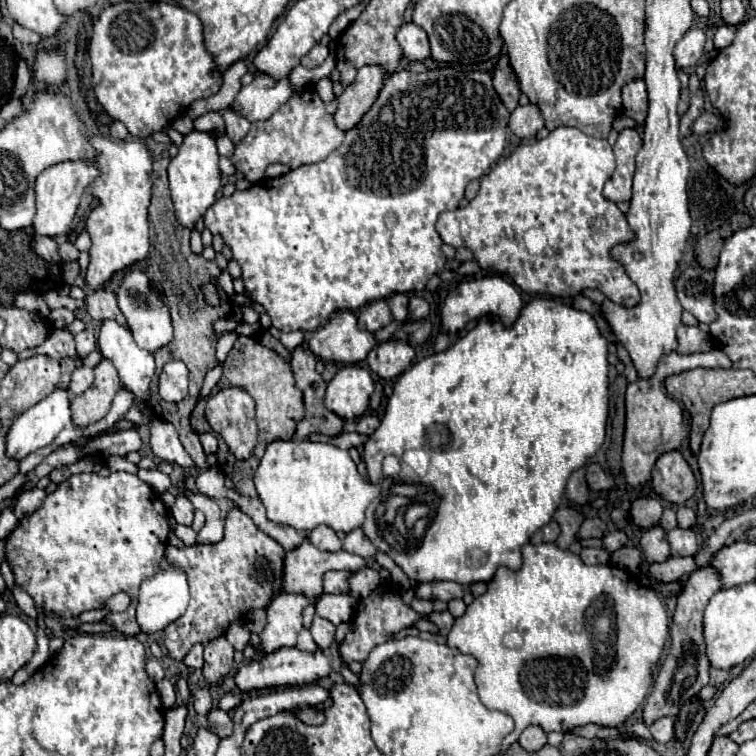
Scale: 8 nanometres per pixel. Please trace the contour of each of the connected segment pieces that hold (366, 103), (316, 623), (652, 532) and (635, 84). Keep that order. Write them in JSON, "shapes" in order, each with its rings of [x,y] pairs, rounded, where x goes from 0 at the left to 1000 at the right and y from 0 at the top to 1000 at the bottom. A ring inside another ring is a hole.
{"shapes":[[[[478,90],[467,111],[462,111],[446,130],[443,164],[451,172],[464,172],[496,135],[507,114],[507,90]]],[[[417,812],[414,825],[411,825],[409,833],[411,833],[411,841],[414,841],[417,852],[419,852],[425,860],[433,860],[433,857],[438,854],[440,841],[443,841],[443,828],[440,828],[435,820],[430,820],[430,817],[425,817],[425,815]]],[[[874,696],[853,701],[853,706],[848,709],[848,728],[851,728],[853,741],[858,746],[864,746],[864,743],[880,743],[885,738],[882,704]]],[[[837,106],[835,111],[824,114],[824,148],[837,156],[845,167],[853,164],[856,156],[856,122],[851,106]]]]}

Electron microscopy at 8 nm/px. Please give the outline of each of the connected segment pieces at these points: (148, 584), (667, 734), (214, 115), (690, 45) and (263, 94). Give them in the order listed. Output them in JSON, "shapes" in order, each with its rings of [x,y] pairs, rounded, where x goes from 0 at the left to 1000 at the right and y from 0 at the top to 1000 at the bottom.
{"shapes":[[[[224,749],[210,754],[205,762],[189,767],[181,799],[181,823],[189,836],[213,836],[221,825],[231,823],[250,799],[247,759]]],[[[877,950],[877,952],[869,952],[866,958],[861,958],[861,971],[864,971],[864,979],[872,981],[872,984],[882,984],[890,979],[893,968],[890,968],[890,950]]],[[[274,148],[269,153],[263,153],[258,161],[255,161],[258,172],[263,175],[279,175],[279,177],[298,177],[298,164],[295,164],[295,156],[290,148]]],[[[914,37],[903,53],[893,61],[893,82],[898,90],[906,87],[922,87],[927,74],[930,74],[930,61],[933,61],[933,40],[927,37]]],[[[340,98],[332,111],[319,116],[308,135],[308,143],[313,148],[321,148],[321,153],[327,153],[327,159],[332,161],[353,159],[361,153],[361,148],[380,138],[390,122],[393,119],[385,114],[382,103],[361,106],[353,98]]]]}

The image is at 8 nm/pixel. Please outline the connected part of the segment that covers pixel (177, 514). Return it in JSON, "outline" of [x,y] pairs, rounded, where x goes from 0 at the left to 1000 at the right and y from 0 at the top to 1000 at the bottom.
{"outline":[[[234,656],[229,672],[226,672],[226,680],[229,685],[234,688],[234,693],[245,693],[245,696],[253,696],[255,690],[255,667],[245,659],[245,656]]]}

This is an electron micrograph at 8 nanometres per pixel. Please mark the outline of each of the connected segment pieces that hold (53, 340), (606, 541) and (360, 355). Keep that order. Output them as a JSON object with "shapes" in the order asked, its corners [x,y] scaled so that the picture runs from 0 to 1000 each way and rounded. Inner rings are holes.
{"shapes":[[[[73,435],[70,439],[52,460],[28,466],[24,468],[24,474],[34,475],[38,474],[41,468],[62,468],[62,471],[67,471],[67,474],[83,474],[83,471],[102,474],[103,470],[97,442],[94,442],[91,437],[85,435]]],[[[808,701],[798,709],[798,722],[803,730],[813,730],[829,720],[829,709],[821,701]]],[[[446,413],[430,431],[417,437],[409,450],[409,460],[417,466],[417,471],[448,481],[483,476],[485,466],[496,455],[496,444],[475,437],[472,421],[464,413]]]]}

